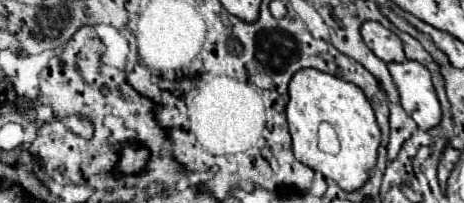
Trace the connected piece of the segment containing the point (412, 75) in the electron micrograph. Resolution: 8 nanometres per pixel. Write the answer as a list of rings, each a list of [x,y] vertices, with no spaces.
[[[416,61],[388,63],[388,71],[400,95],[404,111],[416,121],[422,131],[436,127],[442,119],[442,109],[432,87],[430,71]]]

